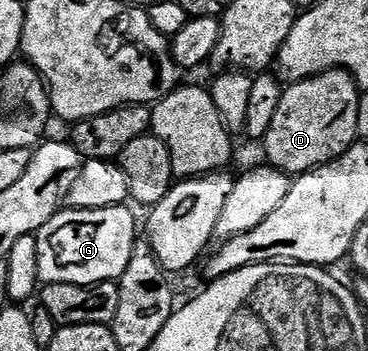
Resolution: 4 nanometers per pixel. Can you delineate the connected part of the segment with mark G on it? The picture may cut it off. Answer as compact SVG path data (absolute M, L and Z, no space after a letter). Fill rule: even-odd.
M124 204L98 210L61 210L35 233L35 237L38 246L38 270L44 284L101 284L107 280L119 281L120 275L130 266L132 252L138 243L136 216Z

